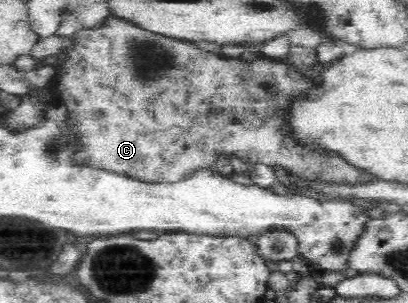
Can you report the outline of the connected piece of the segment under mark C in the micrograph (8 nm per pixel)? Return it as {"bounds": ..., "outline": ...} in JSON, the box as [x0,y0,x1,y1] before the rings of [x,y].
{"bounds":[54,17,371,182],"outline":[[[109,17],[106,18],[101,28],[95,30],[83,29],[73,37],[75,38],[75,46],[66,52],[67,60],[61,67],[57,68],[58,75],[54,84],[58,84],[58,90],[60,90],[60,96],[64,104],[67,104],[72,109],[72,124],[75,124],[76,132],[79,132],[80,136],[83,137],[84,150],[80,152],[80,160],[87,165],[135,177],[139,180],[173,182],[182,180],[189,173],[193,173],[194,169],[202,167],[214,168],[219,154],[226,157],[229,154],[235,154],[236,157],[243,161],[267,164],[271,167],[281,166],[285,171],[291,171],[309,179],[331,182],[365,182],[371,180],[370,176],[362,175],[355,168],[349,168],[349,164],[346,164],[343,160],[333,160],[328,156],[310,155],[309,151],[301,150],[301,147],[295,147],[293,143],[286,142],[285,138],[282,138],[281,131],[277,131],[278,113],[289,103],[291,96],[294,96],[295,93],[305,92],[312,85],[309,80],[305,80],[301,73],[291,70],[289,65],[285,63],[279,63],[269,58],[259,58],[253,60],[253,62],[243,62],[241,57],[221,58],[221,56],[217,56],[211,51],[200,49],[197,43],[158,35],[135,27],[131,23],[122,22],[121,19]]]}

